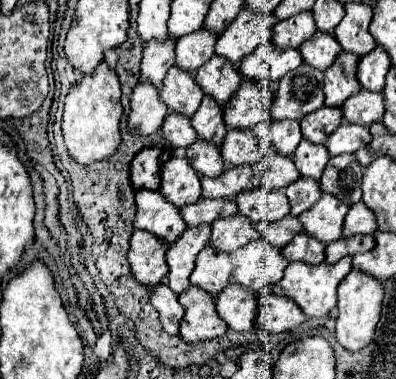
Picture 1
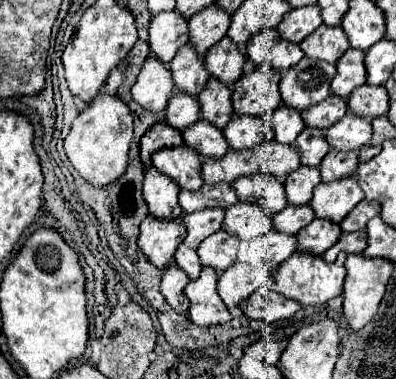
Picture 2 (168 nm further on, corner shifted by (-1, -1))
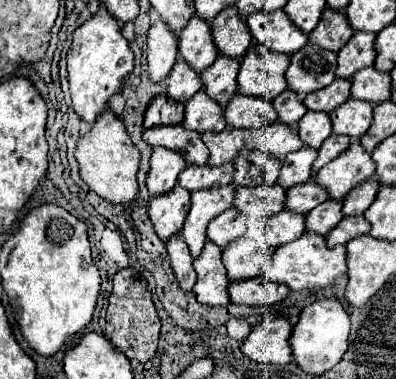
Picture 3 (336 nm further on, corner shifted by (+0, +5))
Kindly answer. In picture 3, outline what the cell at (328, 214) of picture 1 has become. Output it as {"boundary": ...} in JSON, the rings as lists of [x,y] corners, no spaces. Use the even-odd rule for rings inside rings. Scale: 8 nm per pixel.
{"boundary":[[[353,141],[335,161],[327,163],[315,177],[329,191],[331,199],[343,201],[349,189],[375,175],[375,161],[359,141]]]}

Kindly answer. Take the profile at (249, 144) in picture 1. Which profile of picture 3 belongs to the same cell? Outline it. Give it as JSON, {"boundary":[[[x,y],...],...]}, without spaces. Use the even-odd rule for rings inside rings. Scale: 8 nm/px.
{"boundary":[[[237,93],[225,107],[225,119],[227,125],[235,129],[259,129],[275,121],[277,111],[265,97],[245,97]]]}

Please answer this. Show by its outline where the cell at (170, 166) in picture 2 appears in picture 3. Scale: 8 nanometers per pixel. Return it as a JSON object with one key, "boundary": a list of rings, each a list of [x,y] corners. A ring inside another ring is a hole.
{"boundary":[[[157,125],[157,127],[145,129],[143,137],[145,137],[145,143],[149,143],[151,147],[163,145],[163,147],[183,153],[183,157],[189,165],[207,163],[209,149],[201,141],[201,133],[189,131],[183,125]]]}

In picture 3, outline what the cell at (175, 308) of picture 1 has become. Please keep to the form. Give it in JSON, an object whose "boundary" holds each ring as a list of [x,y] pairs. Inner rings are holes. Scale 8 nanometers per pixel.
{"boundary":[[[175,233],[173,237],[167,239],[167,253],[171,257],[171,265],[173,265],[173,271],[177,275],[177,281],[181,285],[181,289],[185,291],[191,291],[193,285],[195,285],[195,273],[193,273],[193,257],[189,253],[189,247],[183,239],[181,233]]]}

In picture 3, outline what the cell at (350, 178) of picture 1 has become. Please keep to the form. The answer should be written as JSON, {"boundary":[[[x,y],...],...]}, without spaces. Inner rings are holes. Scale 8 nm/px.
{"boundary":[[[329,135],[329,139],[321,145],[321,149],[319,149],[319,157],[315,159],[315,163],[313,163],[313,175],[323,167],[323,165],[327,165],[329,161],[333,161],[345,147],[349,147],[349,143],[351,143],[351,139],[349,137],[345,137],[345,135]]]}

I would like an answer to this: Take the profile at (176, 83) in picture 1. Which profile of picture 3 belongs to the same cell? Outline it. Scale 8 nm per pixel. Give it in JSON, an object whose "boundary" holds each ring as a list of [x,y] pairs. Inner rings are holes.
{"boundary":[[[193,15],[179,35],[179,57],[193,65],[197,73],[207,69],[217,57],[211,25],[199,15]]]}

